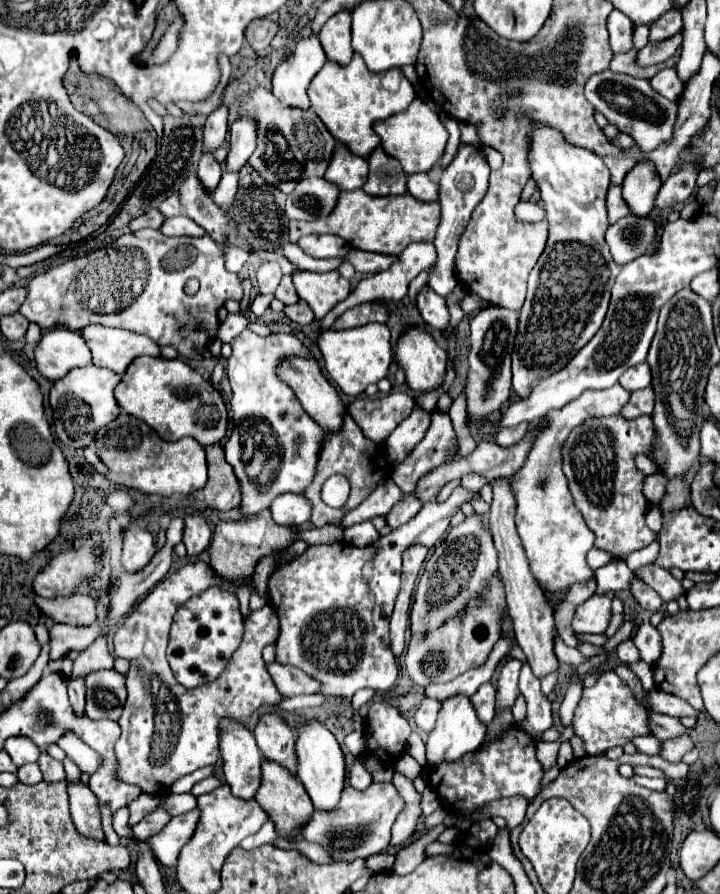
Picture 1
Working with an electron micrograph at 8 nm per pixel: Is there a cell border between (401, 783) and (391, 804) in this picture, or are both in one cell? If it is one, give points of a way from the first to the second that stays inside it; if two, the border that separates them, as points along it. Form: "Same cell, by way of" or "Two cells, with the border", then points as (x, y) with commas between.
Two cells, with the border (389, 847), (393, 825), (399, 813), (404, 809), (404, 801), (400, 798), (400, 794), (398, 794), (397, 788), (392, 782)

